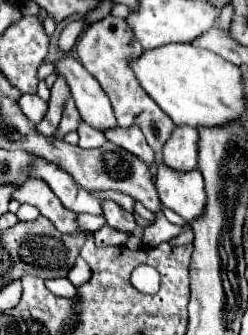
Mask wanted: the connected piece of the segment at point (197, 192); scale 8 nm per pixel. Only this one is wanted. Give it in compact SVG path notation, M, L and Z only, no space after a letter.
M160 163L156 189L162 205L178 213L188 223L204 215L206 191L204 179L198 169L190 171L190 175L178 175L178 171L170 171L164 163Z

